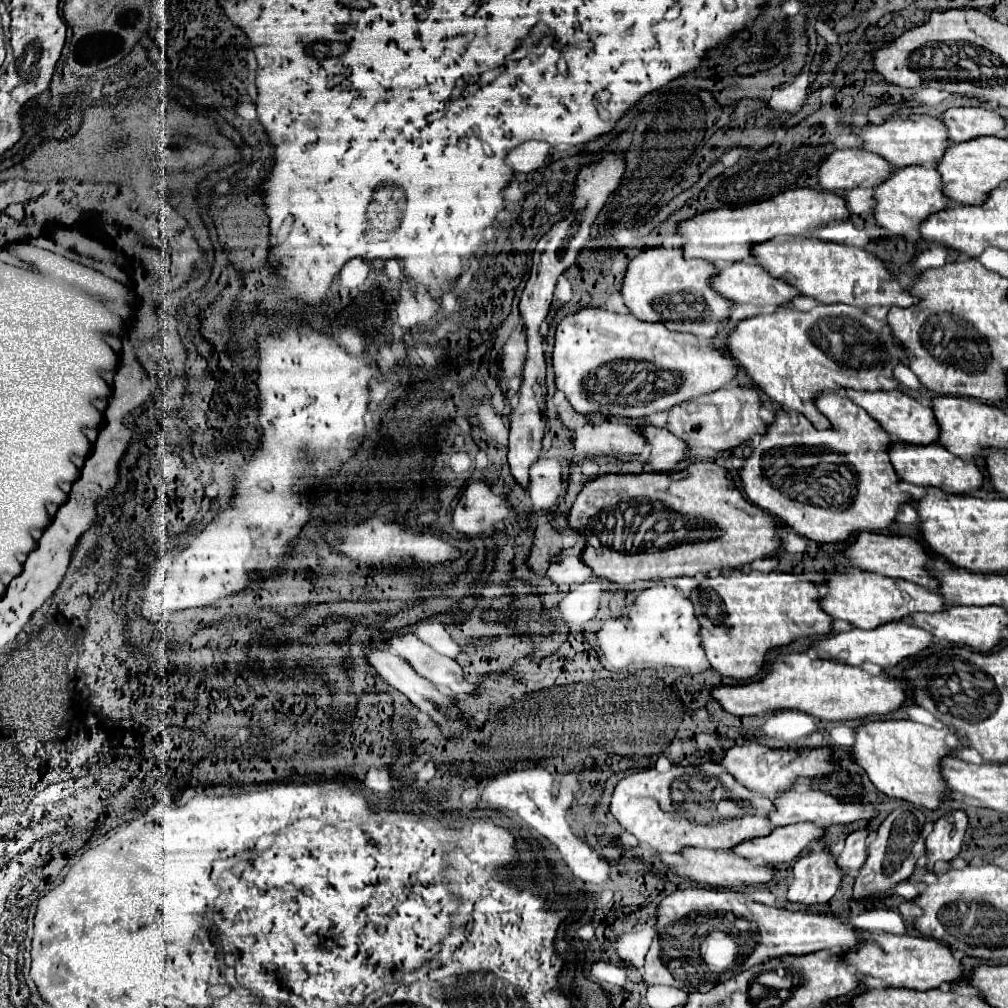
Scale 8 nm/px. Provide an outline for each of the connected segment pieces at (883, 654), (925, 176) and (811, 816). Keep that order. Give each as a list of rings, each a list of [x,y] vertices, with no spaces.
[[[890,622],[884,626],[878,626],[874,630],[860,630],[854,628],[850,632],[840,632],[840,634],[830,634],[826,638],[820,638],[814,644],[814,652],[820,658],[828,658],[828,660],[836,660],[836,662],[844,662],[850,666],[862,666],[864,662],[872,662],[878,664],[880,668],[894,668],[900,662],[908,660],[908,658],[916,658],[918,654],[922,654],[926,648],[930,648],[934,644],[934,636],[910,622]]]
[[[908,166],[904,170],[898,170],[888,182],[876,188],[874,200],[878,202],[874,208],[876,222],[906,240],[918,240],[920,222],[924,222],[930,214],[950,206],[950,198],[944,194],[944,182],[940,178],[940,172],[932,166]]]
[[[788,790],[778,800],[774,800],[776,810],[770,814],[770,820],[774,826],[788,826],[798,822],[816,822],[824,828],[834,824],[852,824],[858,820],[872,820],[878,816],[878,810],[872,806],[854,806],[850,802],[844,802],[832,794],[824,794],[822,790]]]

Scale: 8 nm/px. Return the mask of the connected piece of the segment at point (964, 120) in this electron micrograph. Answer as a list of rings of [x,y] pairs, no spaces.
[[[950,108],[942,114],[942,122],[948,126],[948,134],[954,142],[998,136],[1006,126],[1000,114],[984,108]]]

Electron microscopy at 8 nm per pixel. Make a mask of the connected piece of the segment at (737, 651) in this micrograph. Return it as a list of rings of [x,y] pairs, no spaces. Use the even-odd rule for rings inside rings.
[[[732,570],[730,576],[720,574],[716,578],[704,578],[704,582],[706,588],[700,588],[696,592],[702,648],[712,668],[722,676],[734,678],[736,682],[748,682],[762,676],[770,650],[788,646],[798,638],[820,638],[832,632],[832,616],[828,616],[820,606],[822,592],[810,580],[802,580],[794,574],[784,574],[784,572],[744,574],[742,570]]]

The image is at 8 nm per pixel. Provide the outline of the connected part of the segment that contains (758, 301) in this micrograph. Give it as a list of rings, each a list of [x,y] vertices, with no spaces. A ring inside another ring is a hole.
[[[752,260],[720,266],[720,274],[712,280],[712,286],[734,302],[756,306],[784,306],[800,296],[794,286],[788,286],[788,282],[780,278],[772,278],[768,270]]]

